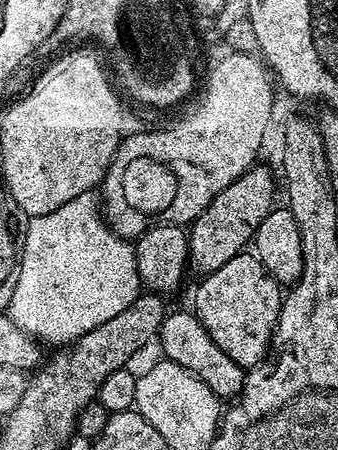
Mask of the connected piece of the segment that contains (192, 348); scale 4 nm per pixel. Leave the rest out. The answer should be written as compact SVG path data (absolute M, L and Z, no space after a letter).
M168 312L162 325L159 326L157 345L163 348L162 356L166 360L187 368L197 379L201 379L218 398L234 399L242 391L245 380L244 366L233 363L233 359L229 359L229 355L225 355L225 351L221 351L217 343L213 343L209 331L205 331L205 327L199 322L194 312Z

